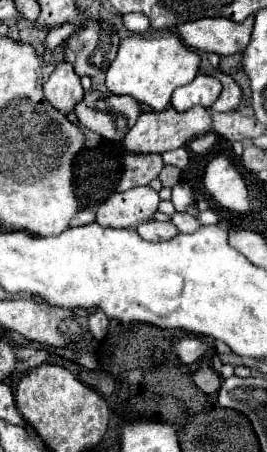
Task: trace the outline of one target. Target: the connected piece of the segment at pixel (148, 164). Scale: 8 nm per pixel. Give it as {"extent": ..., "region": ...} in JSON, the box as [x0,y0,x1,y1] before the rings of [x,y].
{"extent":[117,156,163,192],"region":[[[125,156],[123,158],[123,176],[117,186],[117,192],[125,192],[135,186],[147,186],[155,180],[163,168],[161,156]]]}

